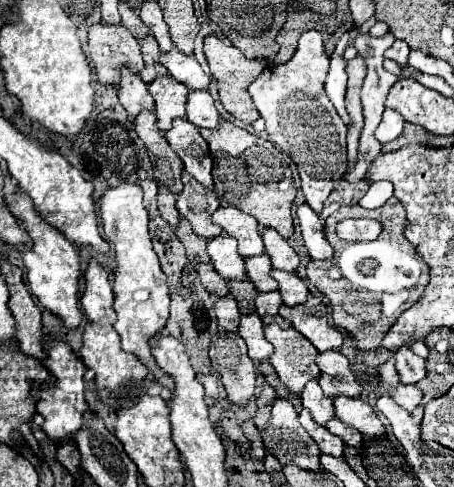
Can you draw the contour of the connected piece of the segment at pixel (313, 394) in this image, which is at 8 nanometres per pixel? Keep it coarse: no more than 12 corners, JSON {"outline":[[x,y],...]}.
{"outline":[[317,381],[301,393],[303,407],[319,425],[335,417],[333,401],[325,397]]}

